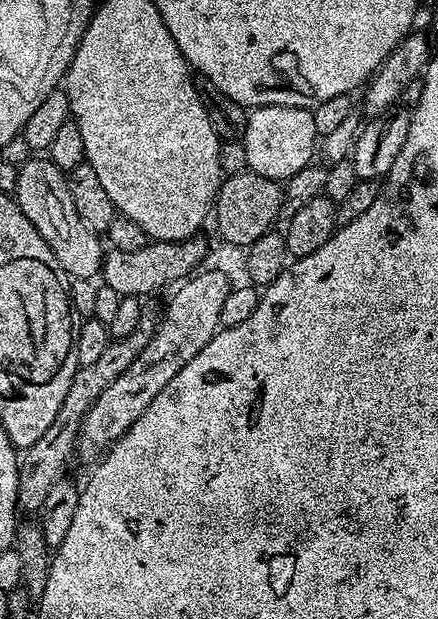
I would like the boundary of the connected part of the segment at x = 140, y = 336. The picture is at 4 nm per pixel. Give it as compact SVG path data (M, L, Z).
M147 302L143 304L141 310L141 322L137 326L137 330L133 330L133 334L129 334L120 340L112 339L108 344L105 354L101 354L101 358L97 358L97 362L93 362L93 366L85 366L76 371L74 378L69 386L69 394L65 394L65 402L61 402L61 410L57 410L57 418L53 418L53 426L49 426L49 430L45 430L45 434L41 434L41 438L37 438L37 442L33 442L33 446L29 446L22 453L19 462L19 481L17 482L17 505L27 512L35 512L38 508L43 508L47 504L47 499L55 492L55 487L59 484L59 479L63 476L63 471L67 468L67 463L74 457L77 452L79 442L79 425L83 423L85 414L93 406L93 402L97 402L97 398L101 394L101 390L105 390L105 386L109 386L109 382L113 382L113 378L117 378L121 374L125 374L125 370L129 370L129 366L133 366L133 362L141 354L141 350L145 350L147 343L153 338L156 328L159 326L161 319L160 309L154 308Z

